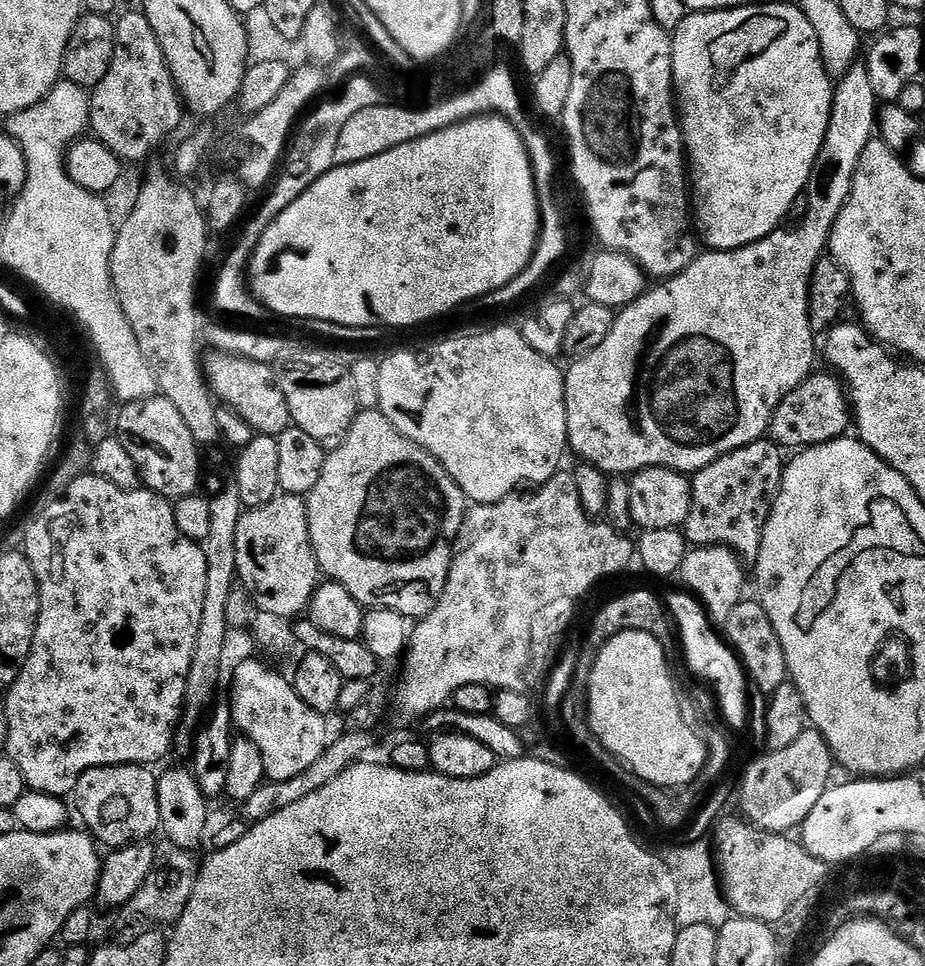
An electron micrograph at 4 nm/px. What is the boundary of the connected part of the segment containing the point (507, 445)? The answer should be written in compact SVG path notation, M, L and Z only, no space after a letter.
M500 324L497 328L488 328L485 332L472 332L469 336L452 336L449 340L440 340L429 348L420 348L417 352L392 352L388 357L380 360L378 370L378 402L379 412L388 419L410 442L422 446L433 456L437 462L458 482L458 486L464 491L473 505L497 504L502 498L513 495L517 490L525 486L539 486L550 477L561 471L564 460L564 452L568 447L568 419L566 418L566 402L564 401L564 377L565 373L559 368L556 360L546 358L538 354L538 350L530 347L526 342L523 331L519 327L507 328Z

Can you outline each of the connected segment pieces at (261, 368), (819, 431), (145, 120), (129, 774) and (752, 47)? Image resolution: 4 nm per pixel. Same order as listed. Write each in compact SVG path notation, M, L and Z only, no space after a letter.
M213 351L212 357L203 361L202 367L205 377L208 381L208 387L212 389L215 399L223 402L229 408L235 408L241 412L250 422L253 433L261 436L279 437L292 424L292 415L290 406L286 406L286 394L282 394L280 384L276 380L276 368L271 364L254 362L241 356L231 356L229 352Z
M813 371L812 375L803 380L793 392L786 394L786 398L772 415L770 436L781 449L811 448L813 444L825 444L831 440L838 440L849 431L854 413L850 407L850 397L845 385L841 377L831 371L820 371Z
M140 10L122 16L115 21L114 58L110 58L110 70L106 70L106 78L90 92L90 132L114 150L121 161L129 162L144 160L151 152L158 151L160 143L179 130L186 117L186 105L172 80L154 26L150 26Z
M115 764L109 768L91 768L89 772L80 776L74 793L76 808L80 811L81 818L84 819L83 827L90 833L92 839L103 845L105 849L142 844L151 841L152 835L161 831L158 776L152 771L151 767L138 764Z
M749 2L745 8L721 8L718 12L693 12L688 15L682 22L682 26L678 26L678 30L671 33L672 37L672 86L674 89L675 99L678 101L678 115L680 117L680 131L684 134L684 146L686 149L686 160L690 165L690 208L694 213L694 228L698 233L699 239L708 243L709 249L718 252L729 252L735 248L745 248L747 244L758 242L762 238L766 238L770 233L775 232L789 219L791 206L794 205L794 198L798 194L806 191L808 179L814 170L814 162L818 158L818 154L822 150L822 142L826 138L826 130L830 122L830 110L832 109L832 90L834 87L833 77L828 75L824 69L822 62L822 54L818 50L818 37L814 35L814 26L810 26L810 22L806 18L806 14L802 14L802 10L795 4L756 4Z

